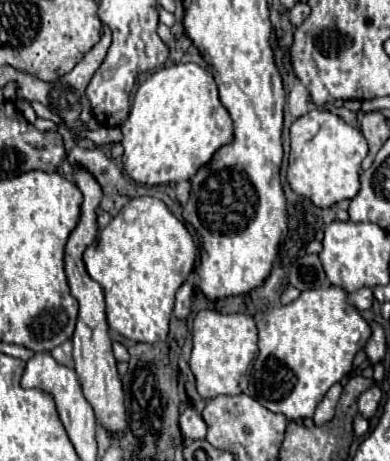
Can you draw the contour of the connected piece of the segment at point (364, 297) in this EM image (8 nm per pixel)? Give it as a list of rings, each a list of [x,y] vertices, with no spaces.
[[[360,288],[358,292],[352,294],[352,302],[358,310],[368,310],[374,302],[374,296],[372,296],[372,290],[370,288]]]

